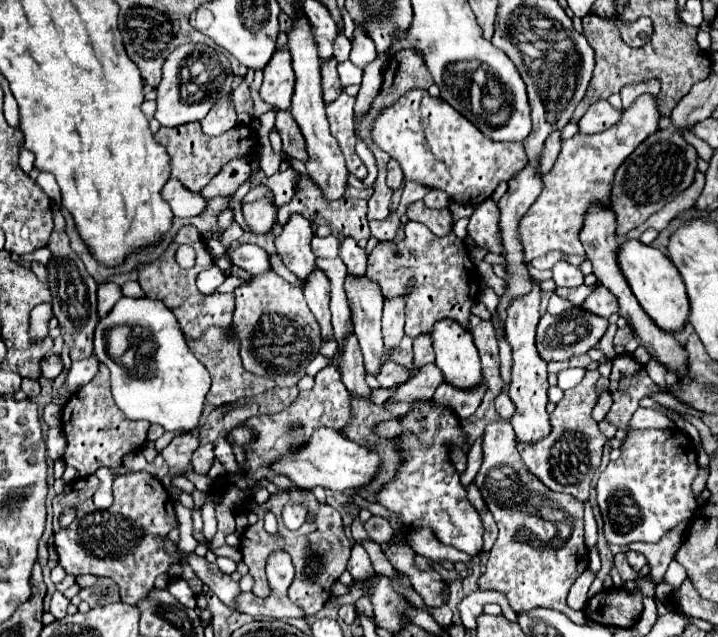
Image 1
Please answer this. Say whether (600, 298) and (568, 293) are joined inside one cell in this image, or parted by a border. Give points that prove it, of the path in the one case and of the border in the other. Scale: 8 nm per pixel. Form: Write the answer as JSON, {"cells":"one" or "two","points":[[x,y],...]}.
{"cells":"two","points":[[580,307],[584,303],[584,300],[586,300],[586,298],[594,291],[594,286]]}

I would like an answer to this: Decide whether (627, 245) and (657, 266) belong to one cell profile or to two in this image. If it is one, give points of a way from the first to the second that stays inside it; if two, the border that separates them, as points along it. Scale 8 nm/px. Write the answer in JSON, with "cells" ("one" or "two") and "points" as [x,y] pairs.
{"cells":"one","points":[[642,257]]}

